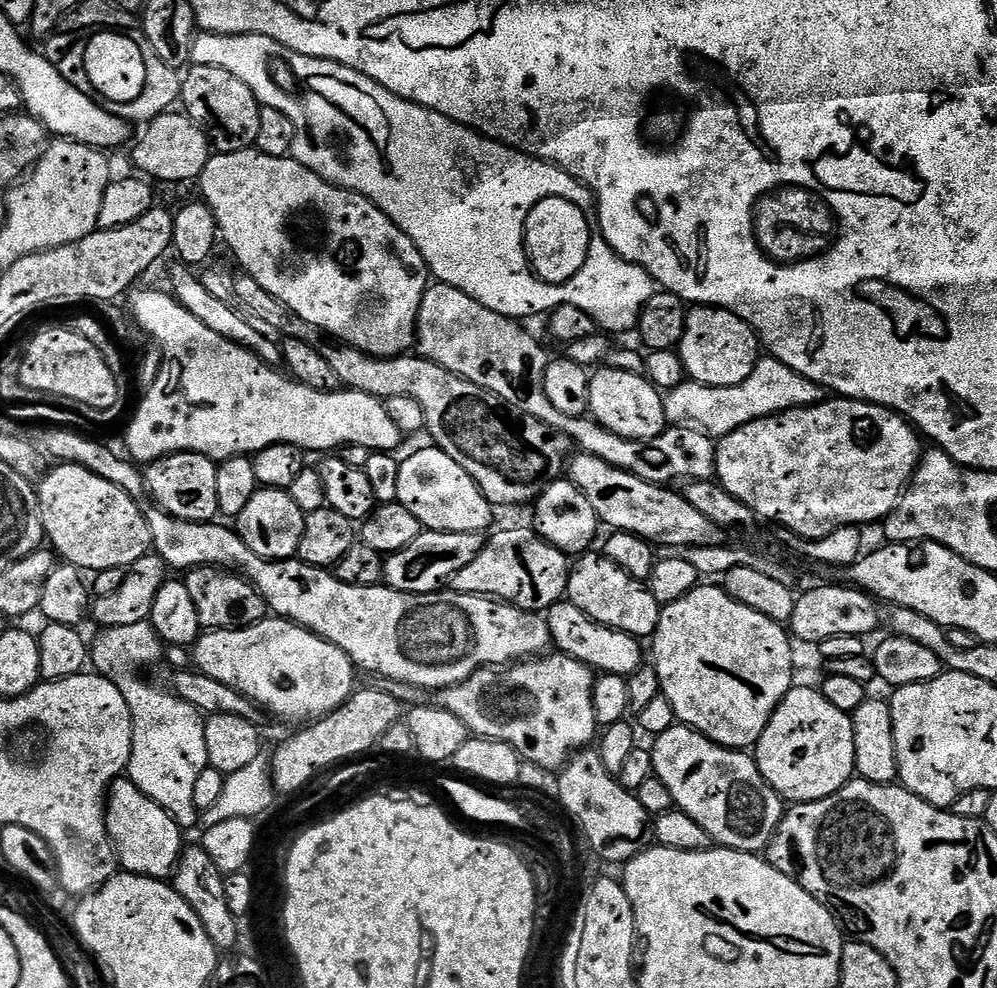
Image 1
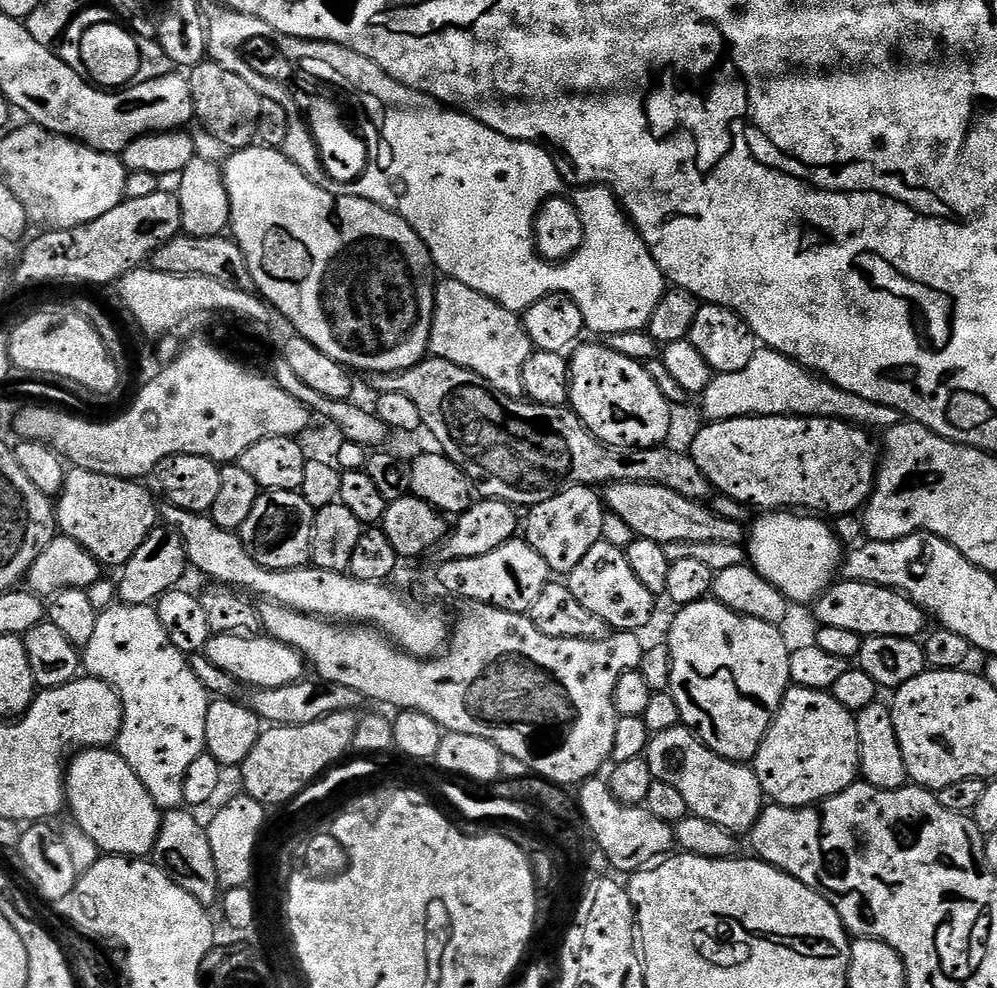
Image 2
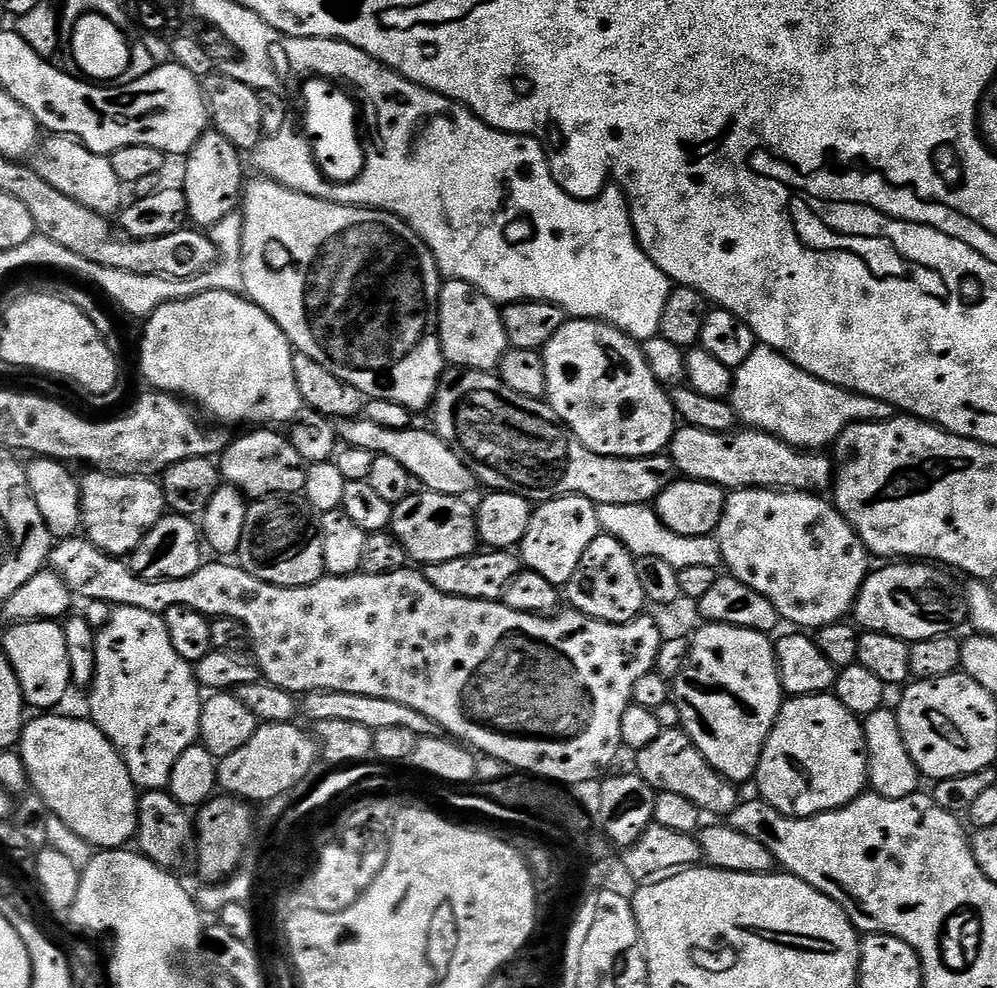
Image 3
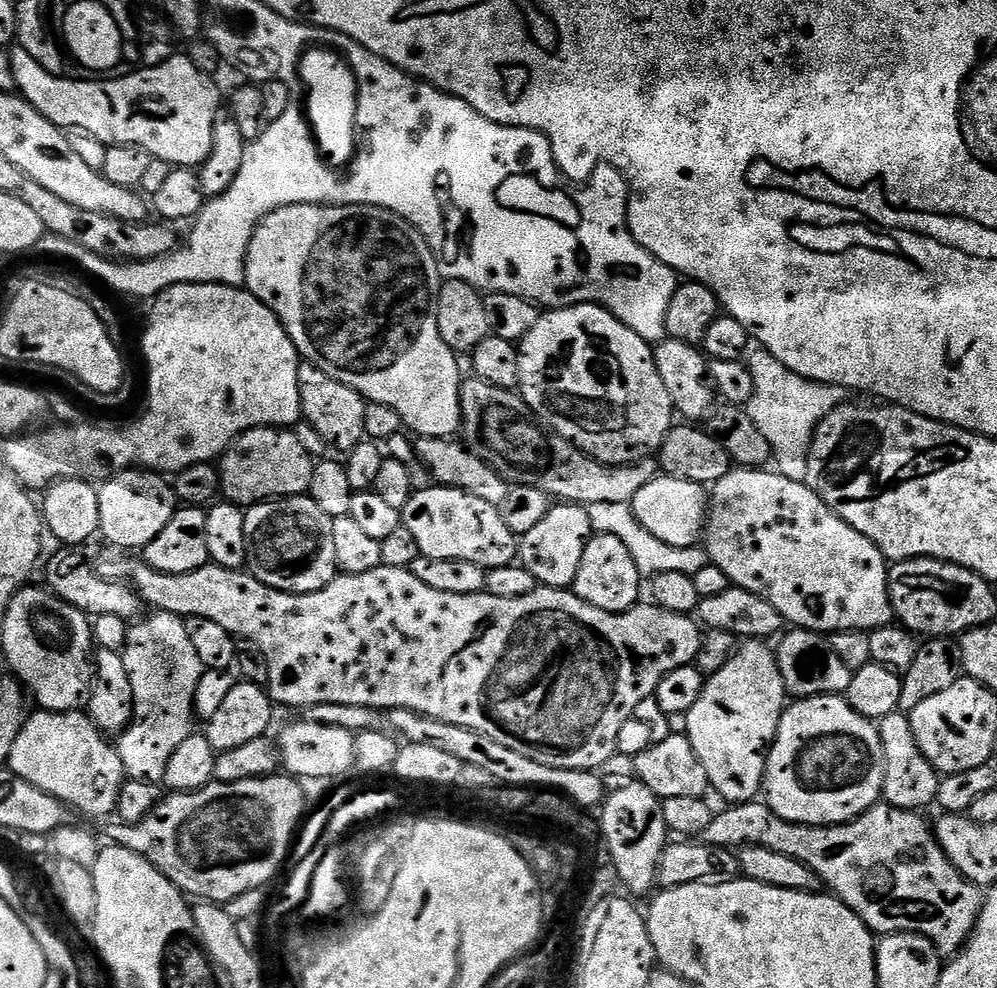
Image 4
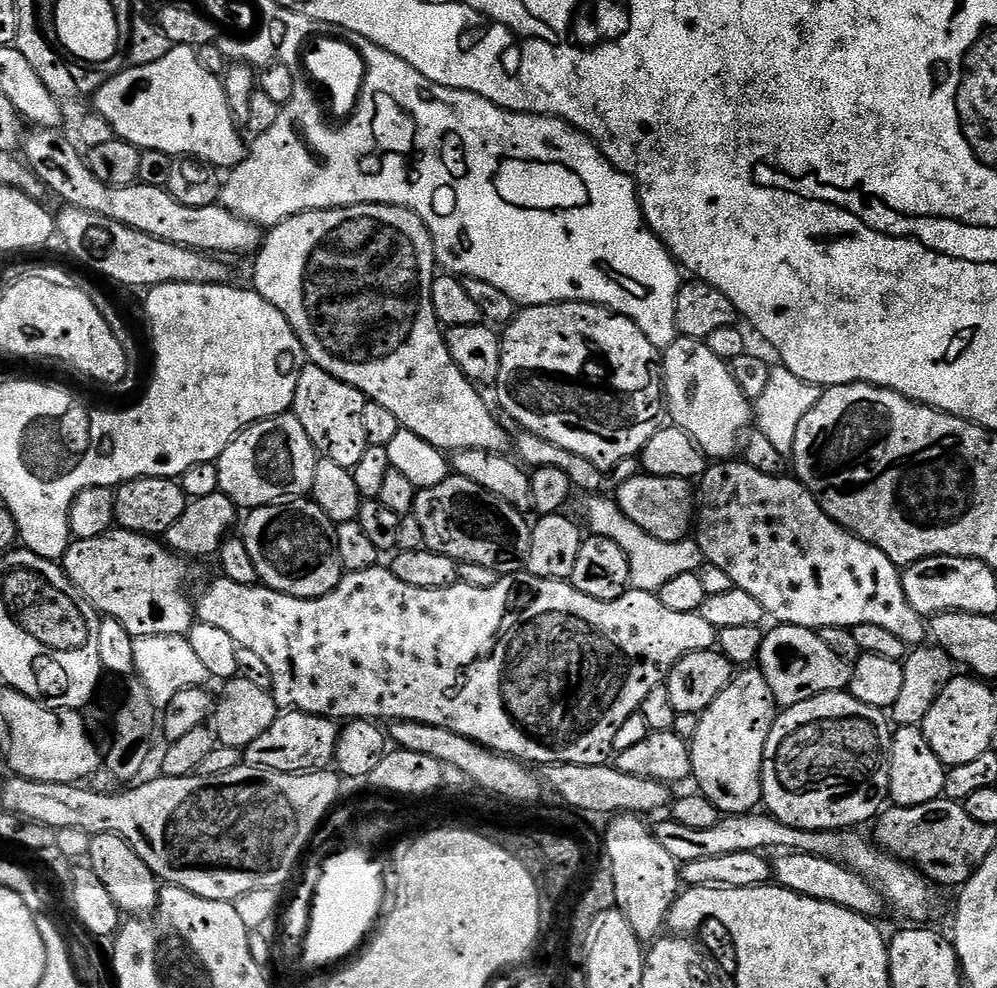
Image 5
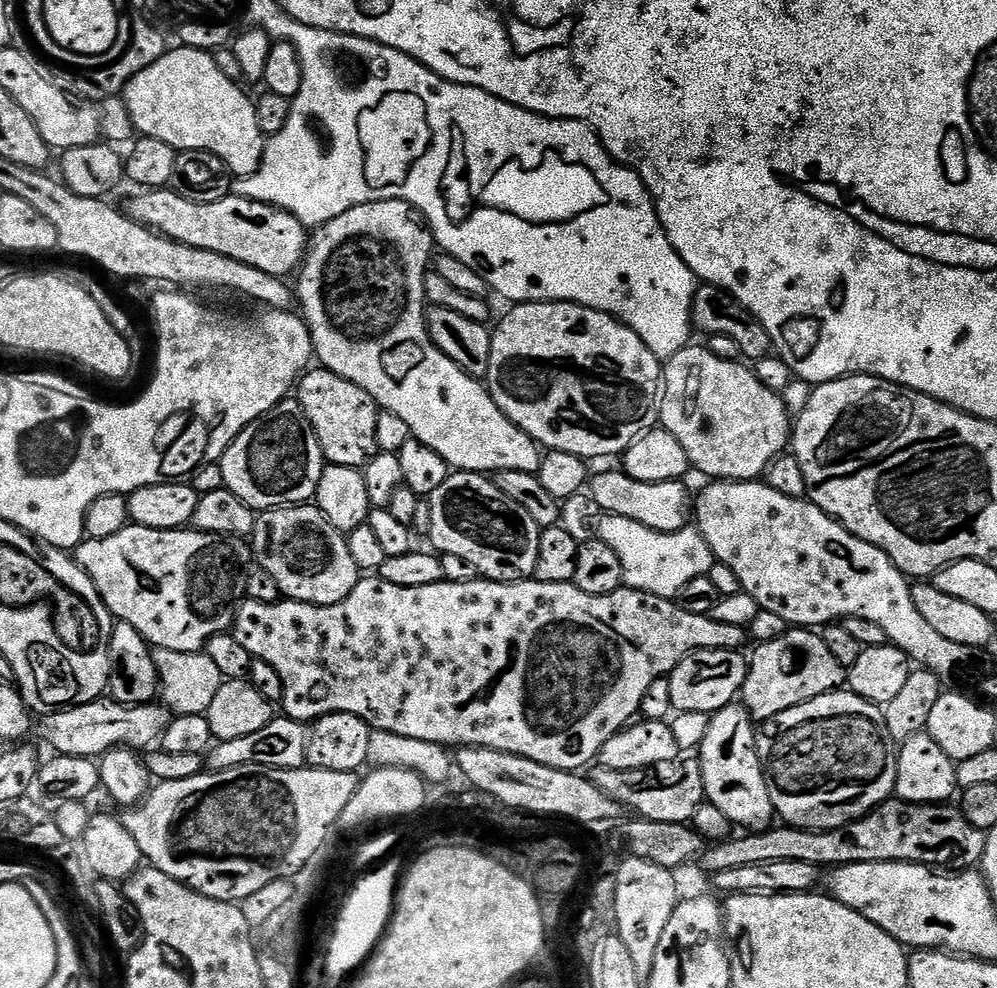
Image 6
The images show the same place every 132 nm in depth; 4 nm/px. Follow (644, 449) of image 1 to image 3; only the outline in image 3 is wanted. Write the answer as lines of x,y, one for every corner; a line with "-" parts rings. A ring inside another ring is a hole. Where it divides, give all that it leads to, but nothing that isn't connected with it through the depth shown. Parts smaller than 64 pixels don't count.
445,279
440,286
440,345
444,351
444,359
449,365
474,372
495,373
510,347
506,338
504,317
496,301
479,292
472,284

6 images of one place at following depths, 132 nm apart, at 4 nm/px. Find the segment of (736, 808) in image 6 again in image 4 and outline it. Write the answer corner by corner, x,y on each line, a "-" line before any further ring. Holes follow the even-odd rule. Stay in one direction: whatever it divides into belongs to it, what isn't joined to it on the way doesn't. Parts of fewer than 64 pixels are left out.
759,640
741,643
734,658
730,658
730,662
726,662
726,666
718,670
718,674
705,679
698,702
694,702
694,706
686,713
686,735
694,746
694,754
698,754
698,762
702,762
702,770
706,770
708,787
713,793
717,792
728,806
747,804
761,795
764,768
768,765
768,749
776,736
786,707
786,693
782,674
778,670
776,653
771,647
767,648
768,646

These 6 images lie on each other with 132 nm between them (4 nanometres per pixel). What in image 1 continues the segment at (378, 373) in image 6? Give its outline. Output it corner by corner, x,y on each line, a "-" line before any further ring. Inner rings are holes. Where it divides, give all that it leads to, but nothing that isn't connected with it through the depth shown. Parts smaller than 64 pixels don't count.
255,150
242,152
221,152
208,157
206,166
202,170
198,187
202,195
203,203
211,208
216,215
216,227
219,235
232,247
236,260
243,271
249,272
265,290
270,290
274,298
278,298
298,318
306,318
321,332
336,337
344,343
354,346
371,356
398,356
407,353
413,347
416,338
416,319
418,310
422,306
424,291
430,286
430,273
428,263
422,258
422,254
410,242
410,238
398,225
393,222
377,204
371,204
364,196
357,192
348,192
345,188
334,186
326,182
318,174
314,174
306,166
302,166
297,160
282,156
267,156

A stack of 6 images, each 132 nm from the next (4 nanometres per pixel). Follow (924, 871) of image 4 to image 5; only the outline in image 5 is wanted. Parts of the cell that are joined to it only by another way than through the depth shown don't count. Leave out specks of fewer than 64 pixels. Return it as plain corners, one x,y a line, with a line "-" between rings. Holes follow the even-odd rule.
745,814
743,816
721,815
721,818
710,830
690,830
690,826
682,826
676,820
665,818
660,825
655,825
654,835
656,841
674,858
677,865
683,866
690,862
699,862
702,858
722,858
722,854
742,854
743,852
767,853
767,848
780,848
776,850
787,850
789,852
805,852
818,858
826,858
830,862
840,864
843,868
849,868
851,872
856,872
862,878
866,878
874,885
876,891
880,893
885,901
892,903
892,908
900,916
905,916
908,922
924,922
928,916
928,907
932,904
932,888
927,876
923,872
915,869
910,864
905,864
902,860
897,860
895,856
889,856
887,852
881,850
871,839
859,836
856,830
829,830
827,832
811,832
805,828
795,828
789,824
783,824
771,814
756,816
757,814

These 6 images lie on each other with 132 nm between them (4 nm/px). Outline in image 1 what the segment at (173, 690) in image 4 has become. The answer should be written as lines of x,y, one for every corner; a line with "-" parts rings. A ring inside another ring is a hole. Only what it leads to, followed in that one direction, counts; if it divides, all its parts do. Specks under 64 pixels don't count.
148,620
137,622
132,626
104,628
100,633
102,633
101,636
96,641
93,639
90,644
91,667
97,673
112,679
120,687
122,698
126,698
126,706
130,706
132,715
132,753
126,773
127,779
132,780
134,786
138,786
138,790
154,794
158,806
165,808
176,819
181,829
189,830
188,828
198,824
198,809
194,806
194,786
197,785
198,776
202,774
202,770
208,768
206,734
204,733
205,717
199,709
190,702
184,701
174,691
163,692
162,689
155,688
154,685
147,684
146,681
136,677
143,668
161,663
164,655
165,645

